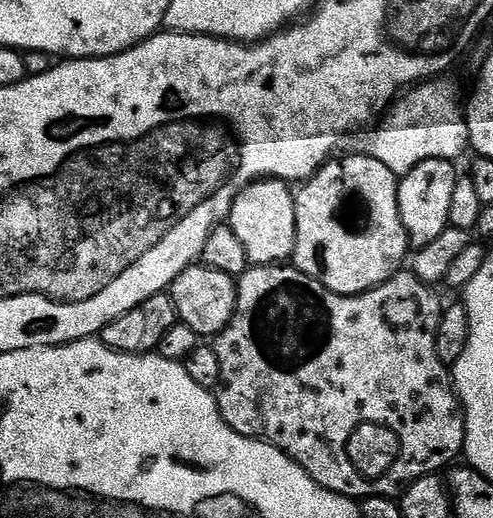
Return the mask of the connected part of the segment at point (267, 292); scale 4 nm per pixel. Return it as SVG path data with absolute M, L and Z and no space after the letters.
M226 223L218 225L208 235L202 248L200 261L203 265L238 277L237 307L234 309L233 319L228 323L228 327L212 341L216 359L220 362L220 383L216 390L218 410L228 423L228 427L232 427L245 437L257 437L267 441L269 445L275 445L280 452L286 453L296 464L304 467L306 474L316 483L320 483L320 487L355 499L397 498L402 490L408 488L416 479L429 473L438 473L442 471L442 468L445 470L459 460L463 452L462 444L466 438L466 422L462 419L458 395L454 392L451 370L436 355L436 327L442 318L444 305L443 302L438 302L438 297L434 294L437 292L414 276L413 272L399 271L383 285L377 285L375 289L369 289L367 293L345 297L328 291L320 282L304 275L292 265L279 263L249 266L249 261L244 255L244 247Z

